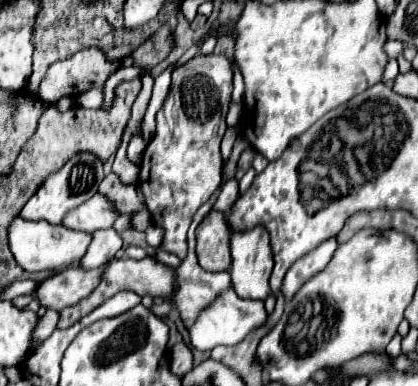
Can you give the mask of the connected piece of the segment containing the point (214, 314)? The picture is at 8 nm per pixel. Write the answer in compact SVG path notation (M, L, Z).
M225 289L215 297L215 301L209 307L205 307L199 313L197 321L189 327L191 347L195 347L199 351L211 351L217 345L237 345L239 341L245 339L245 335L251 329L263 325L265 319L267 319L267 313L263 309L263 303L259 303L259 301L247 303L247 299L239 299L233 289Z

